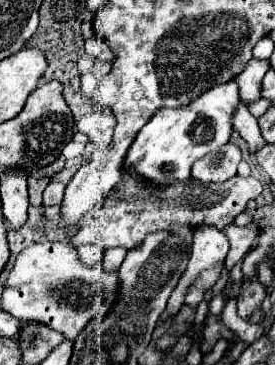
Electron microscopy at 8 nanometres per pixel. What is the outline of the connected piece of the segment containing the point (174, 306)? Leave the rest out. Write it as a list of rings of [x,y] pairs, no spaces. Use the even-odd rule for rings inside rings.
[[[199,226],[197,228],[189,266],[173,290],[166,309],[159,318],[160,321],[165,321],[169,316],[176,315],[180,311],[188,287],[205,268],[211,268],[217,260],[225,258],[227,252],[229,252],[229,242],[223,232],[219,232],[215,226]]]

